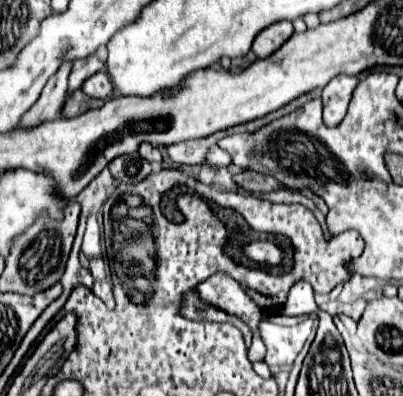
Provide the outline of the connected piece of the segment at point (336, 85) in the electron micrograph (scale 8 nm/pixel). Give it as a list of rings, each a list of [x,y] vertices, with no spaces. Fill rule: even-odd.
[[[337,77],[337,79],[331,79],[323,87],[323,121],[325,121],[325,125],[337,125],[345,117],[355,85],[357,85],[357,79]]]

